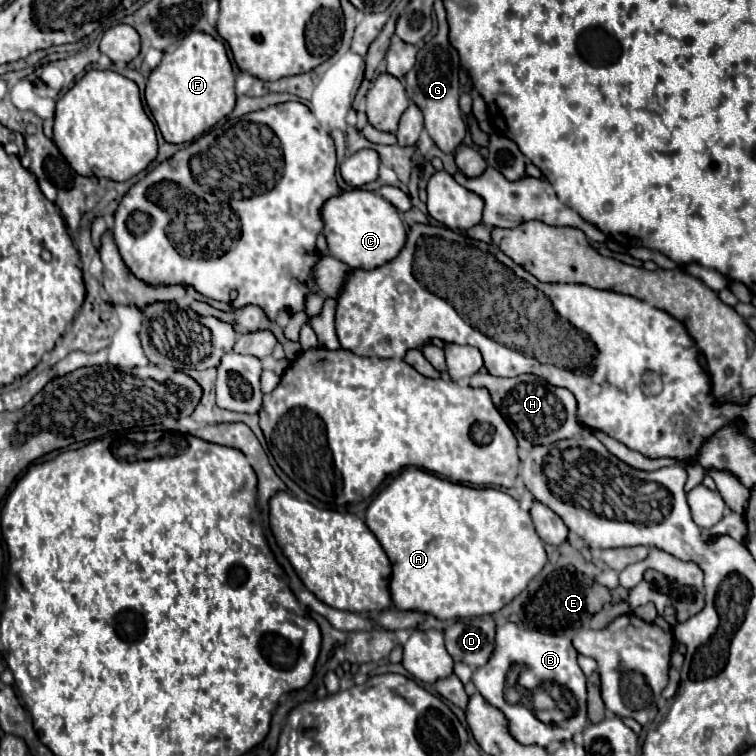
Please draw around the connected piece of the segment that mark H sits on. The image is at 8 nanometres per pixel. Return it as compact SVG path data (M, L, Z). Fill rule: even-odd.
M476 372L470 378L470 386L482 386L492 394L492 400L498 408L498 412L504 416L512 432L516 434L516 440L520 448L530 450L538 444L552 444L564 438L578 438L586 432L590 432L586 426L580 426L580 420L576 418L576 398L570 390L552 386L544 378L538 378L534 374L520 374L514 378L498 378L492 374Z

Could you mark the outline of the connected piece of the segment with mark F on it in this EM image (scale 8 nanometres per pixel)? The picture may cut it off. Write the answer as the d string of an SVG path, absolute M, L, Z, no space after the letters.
M186 34L174 52L166 52L162 62L152 70L146 82L146 104L152 110L154 122L170 144L190 142L234 108L234 72L226 48L210 34Z

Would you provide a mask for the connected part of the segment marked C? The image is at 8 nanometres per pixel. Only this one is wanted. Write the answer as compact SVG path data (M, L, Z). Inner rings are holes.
M360 188L328 198L328 202L322 206L322 222L330 256L348 264L350 268L372 270L384 262L390 262L402 250L406 238L406 228L396 208L382 196Z

